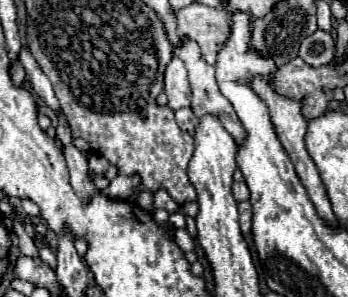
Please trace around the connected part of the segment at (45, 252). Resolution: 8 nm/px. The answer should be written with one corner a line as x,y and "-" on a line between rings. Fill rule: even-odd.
35,241
34,243
38,249
40,258
43,261
46,261
46,263
48,263
50,267
52,267
52,269
55,270
57,267
57,260
56,260
56,255
54,254
54,252
49,247
45,246
42,243
35,242

